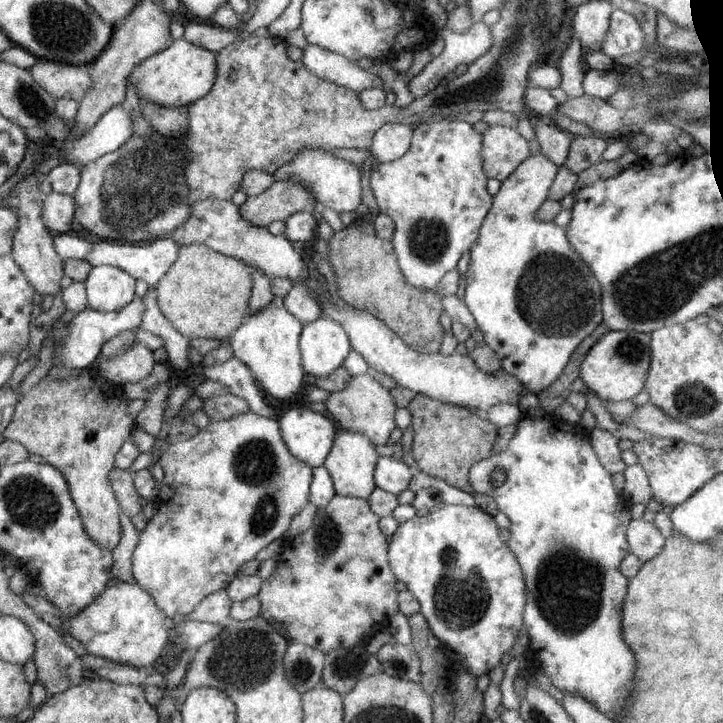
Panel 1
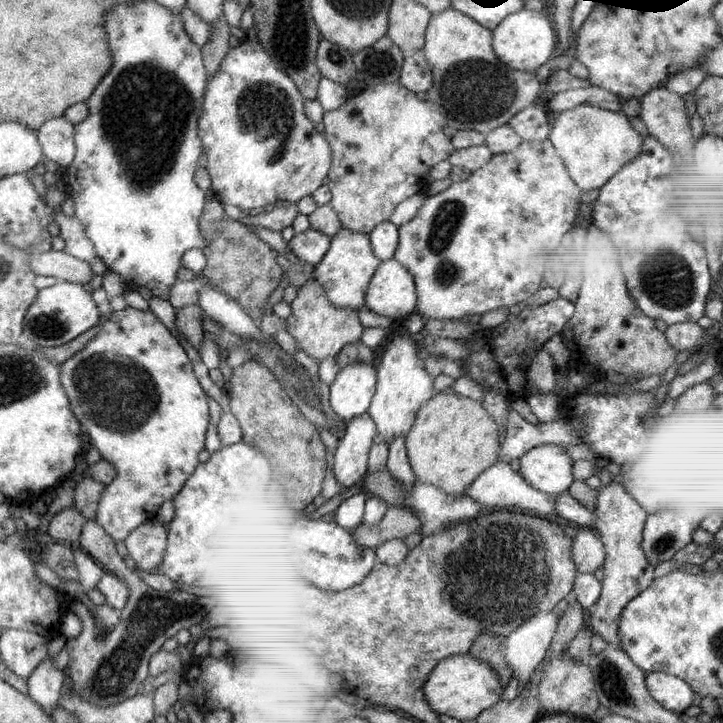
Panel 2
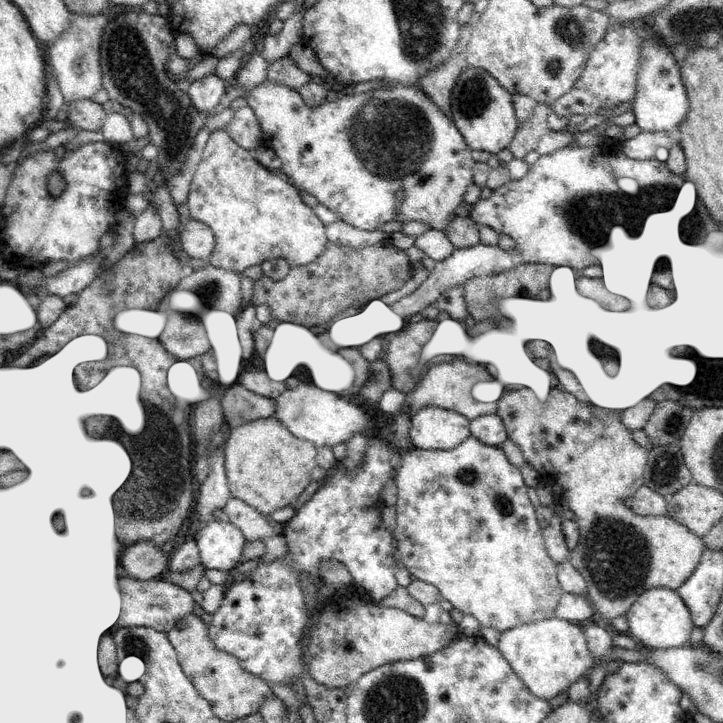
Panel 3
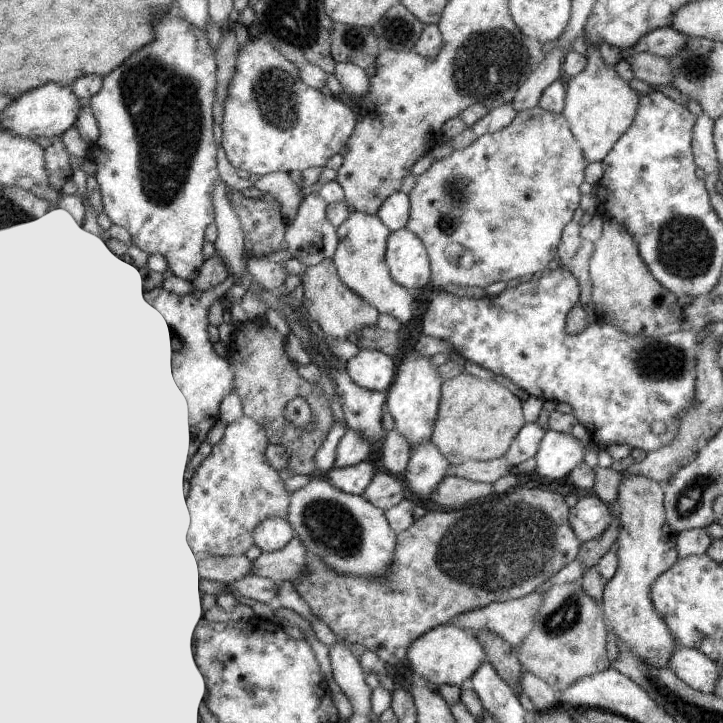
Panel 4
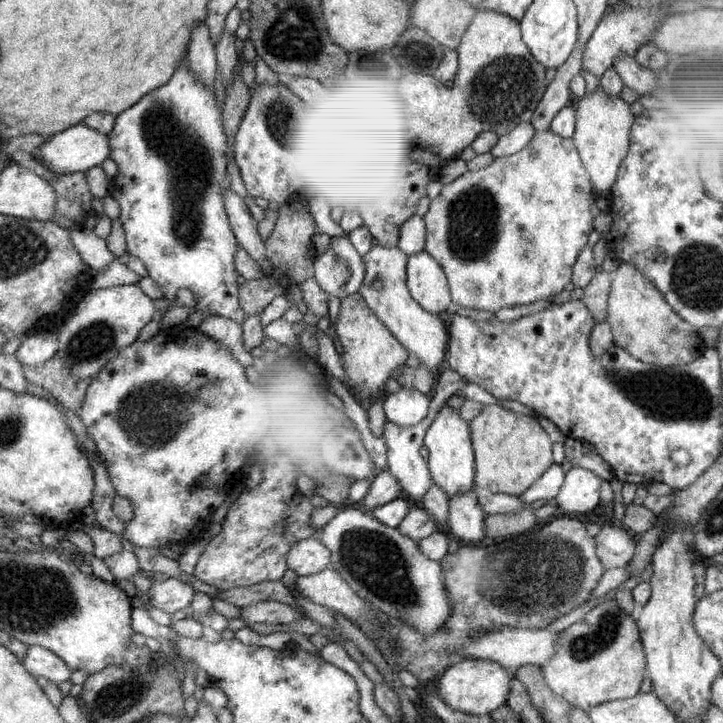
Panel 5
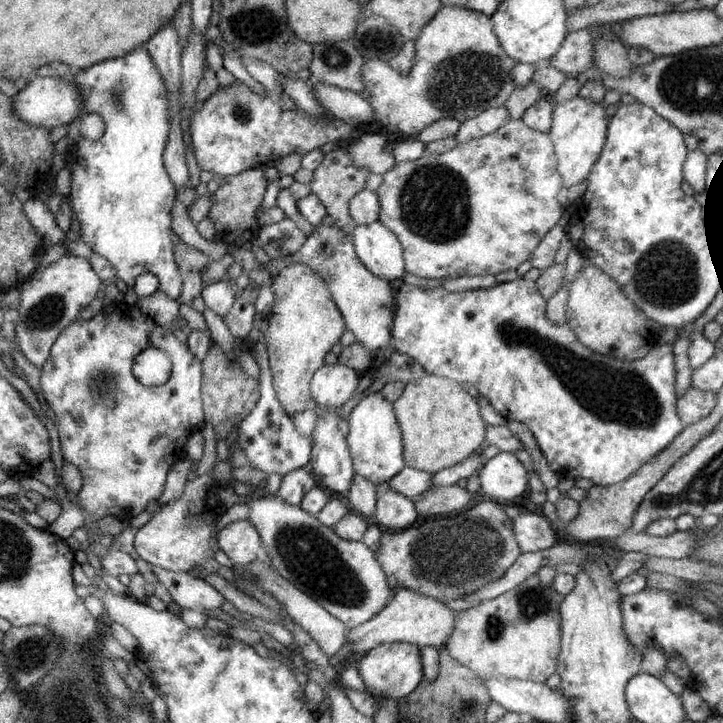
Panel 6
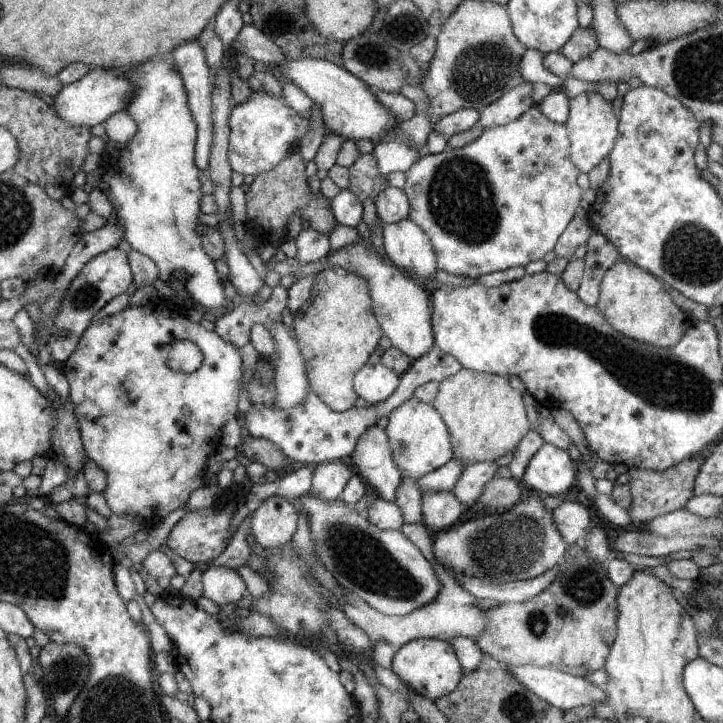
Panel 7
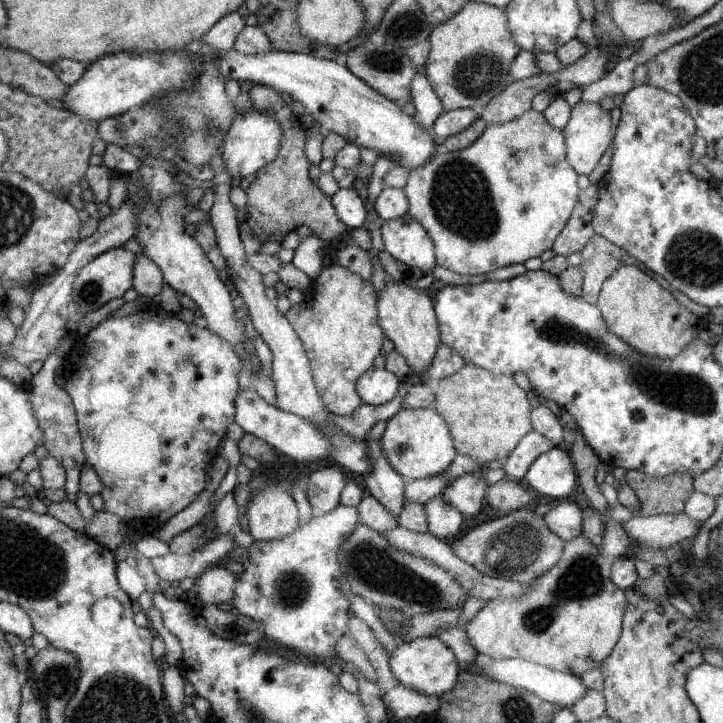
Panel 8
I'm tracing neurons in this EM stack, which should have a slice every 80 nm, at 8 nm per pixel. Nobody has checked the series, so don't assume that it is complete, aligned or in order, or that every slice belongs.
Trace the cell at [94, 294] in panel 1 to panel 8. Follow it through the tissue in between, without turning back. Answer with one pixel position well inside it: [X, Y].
[551, 476]

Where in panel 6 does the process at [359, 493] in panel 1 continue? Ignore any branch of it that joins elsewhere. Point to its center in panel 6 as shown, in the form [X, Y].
[367, 303]

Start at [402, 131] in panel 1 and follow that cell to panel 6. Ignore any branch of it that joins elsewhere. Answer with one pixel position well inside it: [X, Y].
[242, 543]

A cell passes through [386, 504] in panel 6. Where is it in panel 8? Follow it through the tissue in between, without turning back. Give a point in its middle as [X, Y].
[444, 522]

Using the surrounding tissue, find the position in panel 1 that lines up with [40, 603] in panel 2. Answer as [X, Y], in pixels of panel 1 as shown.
[609, 78]

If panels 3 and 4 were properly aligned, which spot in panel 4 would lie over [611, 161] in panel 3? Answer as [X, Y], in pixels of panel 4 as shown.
[105, 150]

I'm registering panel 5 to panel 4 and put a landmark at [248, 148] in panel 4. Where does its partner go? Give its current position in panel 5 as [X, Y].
[265, 175]

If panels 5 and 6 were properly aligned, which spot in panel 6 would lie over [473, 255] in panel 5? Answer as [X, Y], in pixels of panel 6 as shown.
[431, 231]

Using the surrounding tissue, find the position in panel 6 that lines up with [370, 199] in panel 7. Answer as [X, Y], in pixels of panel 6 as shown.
[340, 198]

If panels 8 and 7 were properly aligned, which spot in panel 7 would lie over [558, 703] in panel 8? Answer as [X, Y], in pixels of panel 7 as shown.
[558, 703]

